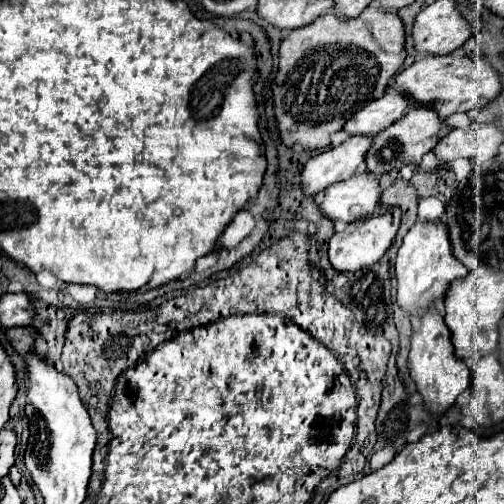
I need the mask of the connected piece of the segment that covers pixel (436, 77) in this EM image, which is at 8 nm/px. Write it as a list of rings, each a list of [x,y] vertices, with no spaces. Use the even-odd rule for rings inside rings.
[[[437,55],[437,57],[421,57],[411,67],[403,69],[395,77],[393,89],[423,107],[433,107],[439,119],[445,119],[451,113],[459,113],[459,111],[467,113],[471,109],[485,107],[491,99],[499,95],[501,81],[485,61],[475,61],[467,55],[459,55],[459,57]]]

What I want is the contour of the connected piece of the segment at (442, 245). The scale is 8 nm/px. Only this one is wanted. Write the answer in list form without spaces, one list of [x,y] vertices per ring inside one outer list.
[[[417,221],[409,233],[403,237],[403,245],[397,251],[395,261],[397,273],[397,303],[409,317],[421,317],[425,311],[435,307],[445,299],[451,283],[455,279],[467,277],[467,267],[455,259],[447,235],[447,227],[443,221],[427,223]]]

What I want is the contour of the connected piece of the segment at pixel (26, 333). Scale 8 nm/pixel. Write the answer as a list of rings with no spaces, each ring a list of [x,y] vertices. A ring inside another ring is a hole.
[[[11,327],[5,331],[5,337],[9,339],[11,347],[21,357],[35,347],[35,335],[37,333],[33,329],[27,329],[27,327]]]

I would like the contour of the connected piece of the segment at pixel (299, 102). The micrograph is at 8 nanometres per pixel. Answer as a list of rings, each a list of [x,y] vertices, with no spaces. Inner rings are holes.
[[[369,5],[359,17],[349,21],[341,21],[339,17],[329,13],[315,19],[307,27],[289,31],[289,35],[279,45],[279,65],[271,85],[273,113],[281,145],[289,149],[299,145],[301,149],[309,151],[327,149],[331,135],[341,131],[347,119],[351,119],[351,115],[355,115],[359,107],[365,107],[385,93],[389,79],[399,71],[405,61],[403,43],[403,21],[395,13],[377,9],[373,5]]]

